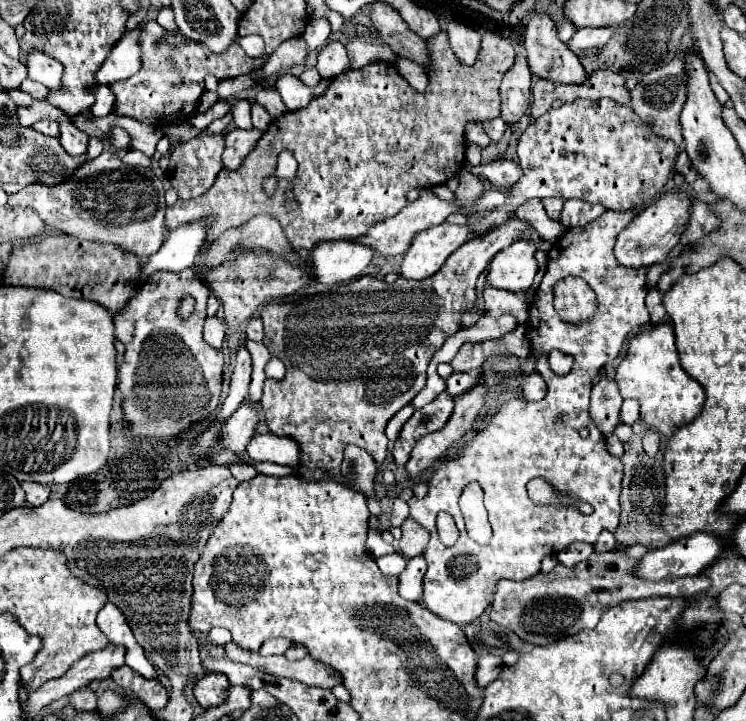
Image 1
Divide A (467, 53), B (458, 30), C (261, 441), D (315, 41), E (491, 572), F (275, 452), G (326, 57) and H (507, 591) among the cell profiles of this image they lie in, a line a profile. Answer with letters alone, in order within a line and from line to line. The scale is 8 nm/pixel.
A B
C F
D
E
G
H

